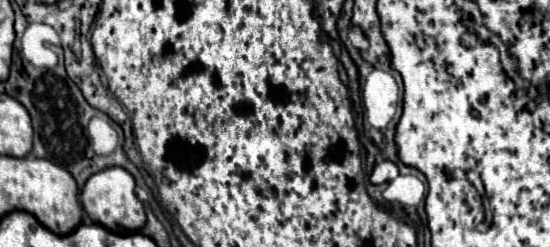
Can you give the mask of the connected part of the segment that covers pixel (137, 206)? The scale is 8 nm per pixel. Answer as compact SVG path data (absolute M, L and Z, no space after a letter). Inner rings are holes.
M108 167L90 175L90 179L86 181L80 193L88 217L98 225L104 225L106 229L136 229L136 231L142 229L142 225L146 223L146 213L144 213L144 205L134 193L134 185L136 183L132 173L126 171L124 167Z

